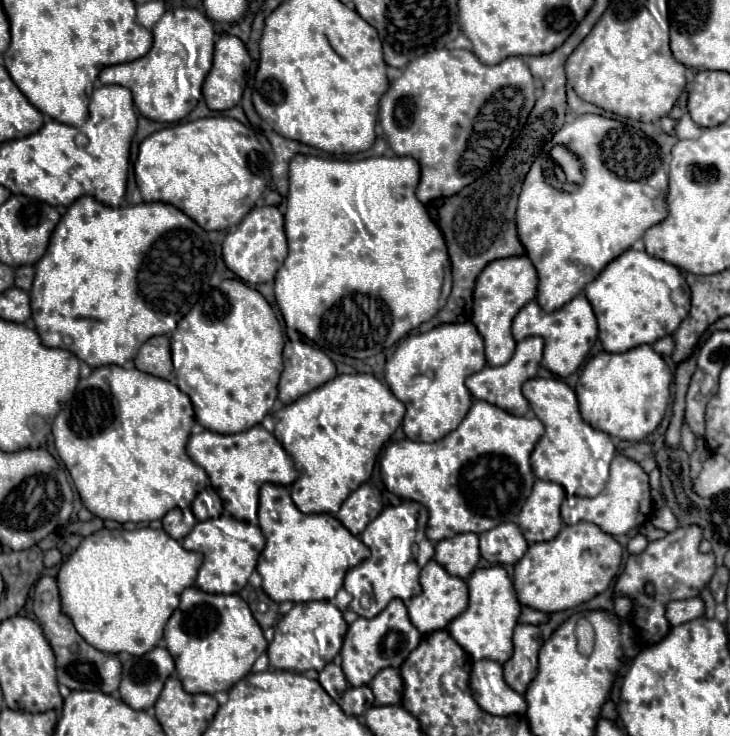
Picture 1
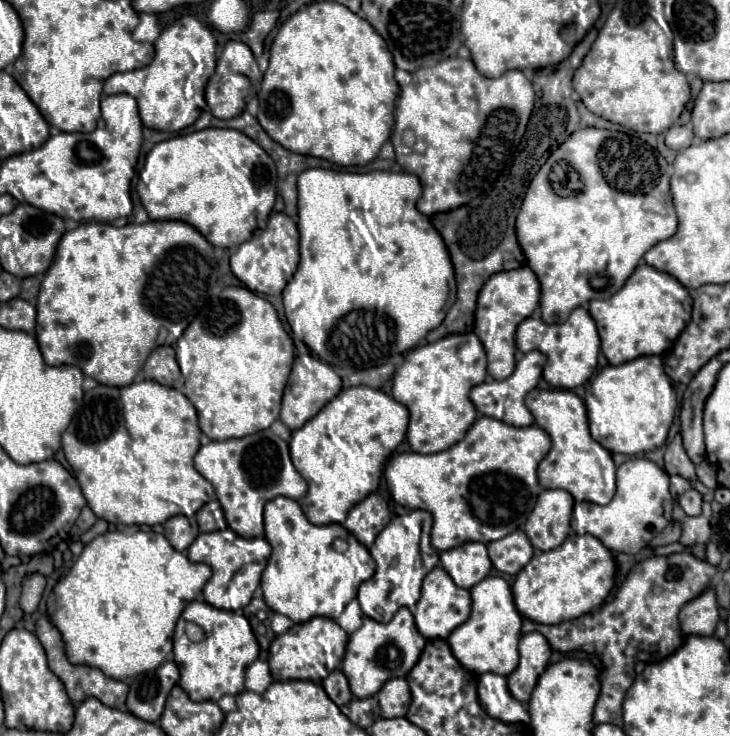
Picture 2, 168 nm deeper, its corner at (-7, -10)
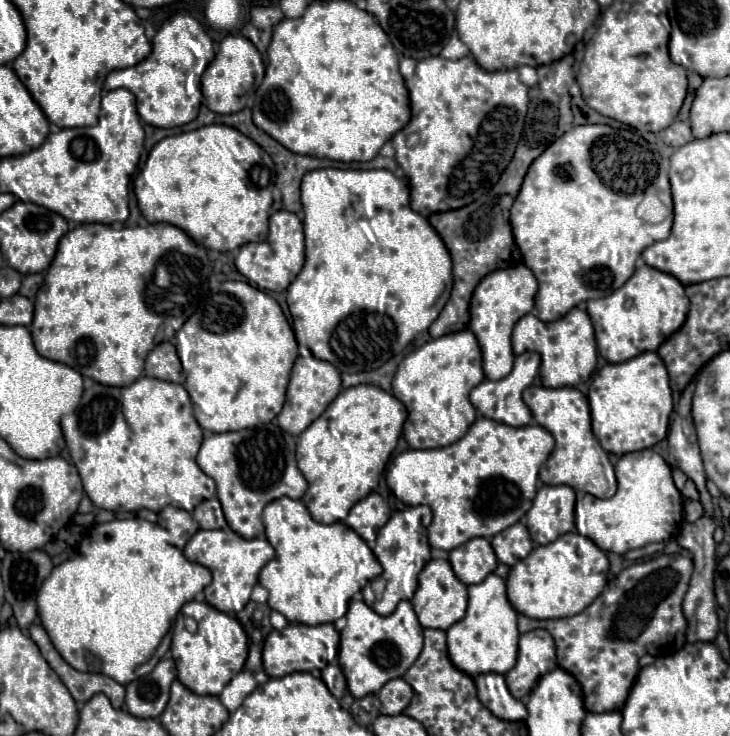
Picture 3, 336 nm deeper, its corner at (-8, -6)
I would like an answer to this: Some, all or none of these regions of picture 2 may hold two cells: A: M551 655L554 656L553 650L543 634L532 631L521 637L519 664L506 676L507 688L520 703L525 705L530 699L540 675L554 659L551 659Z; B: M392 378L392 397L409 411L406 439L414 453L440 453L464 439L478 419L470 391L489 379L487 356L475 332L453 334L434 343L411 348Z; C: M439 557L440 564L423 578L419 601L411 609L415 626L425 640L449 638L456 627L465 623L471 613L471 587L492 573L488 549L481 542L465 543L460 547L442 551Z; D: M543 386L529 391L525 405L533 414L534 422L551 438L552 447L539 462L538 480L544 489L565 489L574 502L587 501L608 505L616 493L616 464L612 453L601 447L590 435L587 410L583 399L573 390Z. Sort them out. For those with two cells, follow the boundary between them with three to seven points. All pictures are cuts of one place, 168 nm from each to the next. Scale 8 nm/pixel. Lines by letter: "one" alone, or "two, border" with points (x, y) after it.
A: one
B: one
C: two, border (440, 564), (458, 586), (469, 590)
D: one

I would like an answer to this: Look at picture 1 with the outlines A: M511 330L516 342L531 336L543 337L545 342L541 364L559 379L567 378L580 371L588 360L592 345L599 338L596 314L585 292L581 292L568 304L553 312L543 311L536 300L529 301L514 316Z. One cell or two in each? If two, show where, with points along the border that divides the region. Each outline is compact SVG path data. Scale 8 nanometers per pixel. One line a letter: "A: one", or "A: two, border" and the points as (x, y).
A: one

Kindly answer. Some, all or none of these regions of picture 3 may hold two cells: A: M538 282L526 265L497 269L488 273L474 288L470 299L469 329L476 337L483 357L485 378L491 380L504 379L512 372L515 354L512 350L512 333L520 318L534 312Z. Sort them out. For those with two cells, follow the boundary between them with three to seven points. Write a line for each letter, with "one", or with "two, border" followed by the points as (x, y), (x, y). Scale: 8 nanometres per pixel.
A: one

